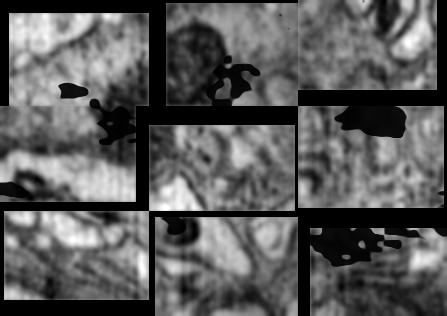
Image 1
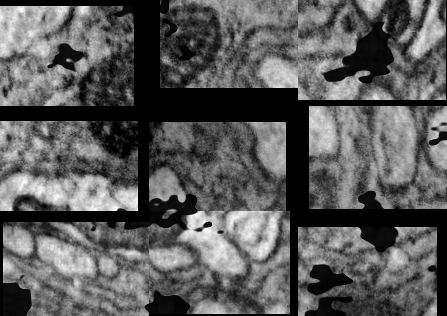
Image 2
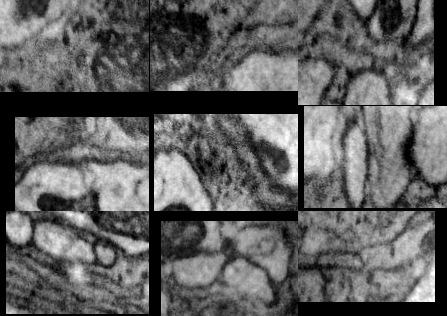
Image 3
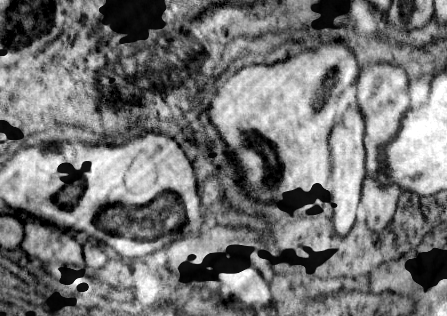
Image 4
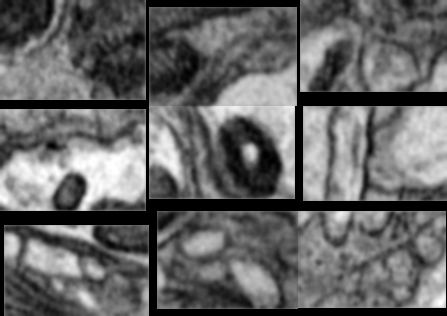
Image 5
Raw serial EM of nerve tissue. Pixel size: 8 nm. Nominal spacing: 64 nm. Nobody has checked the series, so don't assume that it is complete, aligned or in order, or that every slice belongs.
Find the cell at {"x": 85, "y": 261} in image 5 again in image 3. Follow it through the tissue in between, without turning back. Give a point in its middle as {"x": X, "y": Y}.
{"x": 107, "y": 256}

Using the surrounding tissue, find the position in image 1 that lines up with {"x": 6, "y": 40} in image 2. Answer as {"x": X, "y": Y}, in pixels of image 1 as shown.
{"x": 29, "y": 47}

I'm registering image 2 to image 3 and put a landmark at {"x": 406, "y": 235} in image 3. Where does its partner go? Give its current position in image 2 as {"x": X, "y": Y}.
{"x": 408, "y": 265}

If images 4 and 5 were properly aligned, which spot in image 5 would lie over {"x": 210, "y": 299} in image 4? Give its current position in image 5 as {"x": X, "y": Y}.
{"x": 218, "y": 291}

